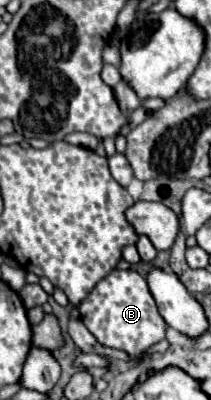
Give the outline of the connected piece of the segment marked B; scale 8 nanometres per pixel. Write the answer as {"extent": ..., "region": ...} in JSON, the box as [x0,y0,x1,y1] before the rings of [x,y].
{"extent":[80,270,166,356],"region":[[[112,270],[80,304],[82,322],[104,346],[118,348],[130,356],[138,356],[150,344],[164,338],[166,322],[158,314],[156,302],[148,290],[144,278],[134,270]]]}

